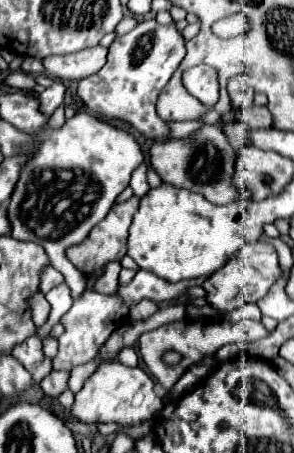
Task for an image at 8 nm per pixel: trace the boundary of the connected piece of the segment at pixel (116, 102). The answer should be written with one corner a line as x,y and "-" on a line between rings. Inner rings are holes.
156,19
140,21
128,35
116,39
108,49
106,65
80,81
78,97
84,105
108,119
120,119
148,139
164,139
168,125
156,113
156,99
182,63
186,41
176,25
158,25

